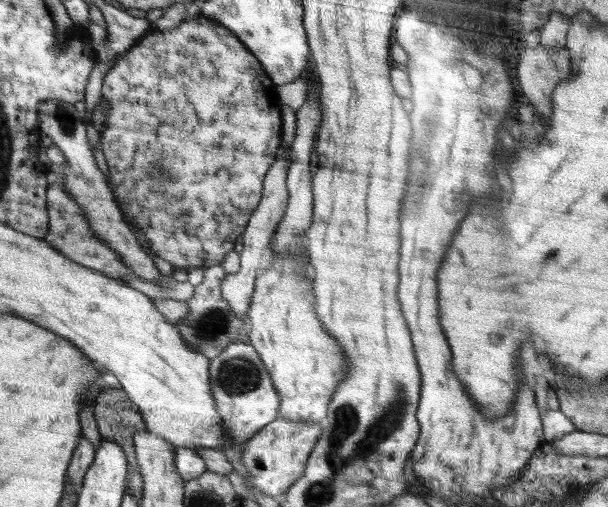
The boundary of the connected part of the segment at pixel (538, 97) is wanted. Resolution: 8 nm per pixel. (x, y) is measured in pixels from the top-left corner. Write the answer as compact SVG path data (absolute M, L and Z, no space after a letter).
M523 44L520 52L520 61L516 68L518 84L522 90L522 99L527 104L532 104L535 112L539 112L544 118L551 118L552 95L556 85L568 80L572 76L570 52L566 46L560 50L552 50L546 46L537 45L535 48L527 47Z

